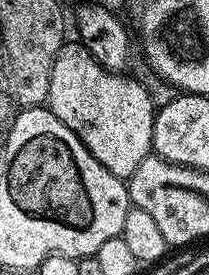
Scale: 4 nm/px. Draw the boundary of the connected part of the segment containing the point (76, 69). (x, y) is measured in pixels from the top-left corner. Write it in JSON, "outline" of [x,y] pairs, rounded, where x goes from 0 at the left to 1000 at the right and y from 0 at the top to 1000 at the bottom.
{"outline":[[[325,149],[287,175],[258,251],[239,251],[239,338],[220,378],[493,607],[598,658],[708,564],[732,560],[727,502],[756,400],[751,378],[727,378],[722,338],[660,291],[612,280],[507,255],[378,153]]]}

